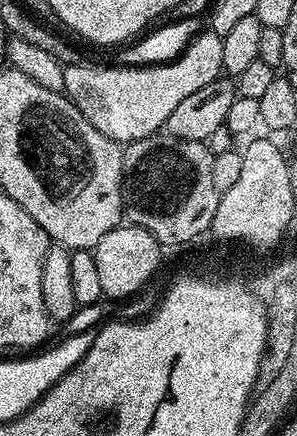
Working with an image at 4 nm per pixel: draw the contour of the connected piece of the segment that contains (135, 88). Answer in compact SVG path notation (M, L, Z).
M206 29L195 35L194 40L186 46L186 50L178 58L155 66L85 67L81 61L75 62L66 67L64 93L74 102L76 109L84 113L87 121L96 125L100 133L104 133L104 137L113 139L119 145L135 143L137 139L161 132L165 128L172 109L176 109L176 105L180 105L184 97L192 97L196 89L204 89L204 85L219 78L223 74L223 57L222 36Z

